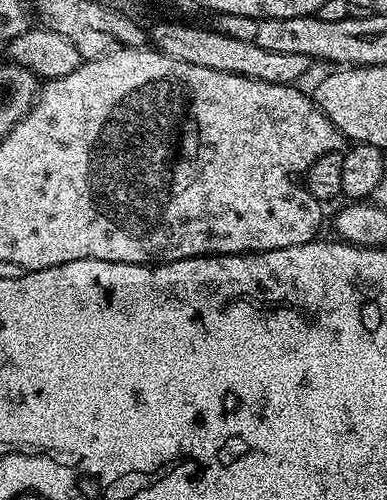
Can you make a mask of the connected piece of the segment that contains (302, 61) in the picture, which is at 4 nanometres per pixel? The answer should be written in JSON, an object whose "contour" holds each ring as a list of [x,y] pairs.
{"contour":[[[171,21],[161,22],[159,25],[154,27],[153,33],[151,29],[151,45],[152,48],[156,49],[158,53],[167,55],[171,59],[179,59],[183,63],[195,63],[195,67],[211,67],[211,71],[223,71],[224,73],[238,73],[240,77],[250,77],[251,79],[259,79],[260,81],[266,81],[267,83],[279,83],[280,85],[292,85],[294,83],[300,82],[300,77],[308,71],[309,65],[311,65],[311,59],[307,55],[282,55],[281,53],[276,51],[262,51],[261,48],[252,46],[251,43],[240,41],[240,39],[231,39],[229,35],[223,35],[222,33],[218,32],[217,29],[212,27],[206,27],[206,29],[203,29],[199,25],[175,25]]]}

